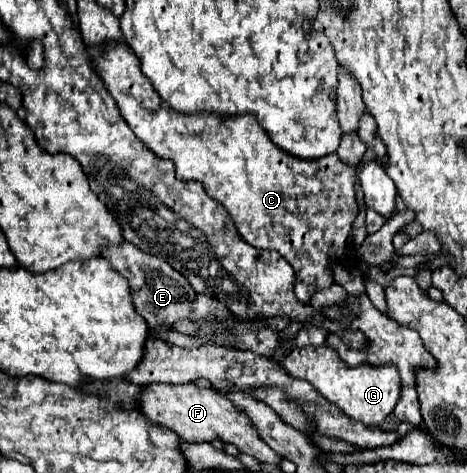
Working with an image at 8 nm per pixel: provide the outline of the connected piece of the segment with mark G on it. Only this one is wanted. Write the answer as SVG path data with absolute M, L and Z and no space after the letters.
M305 346L291 350L283 359L283 367L288 374L307 380L313 384L313 388L331 404L339 406L349 418L363 422L365 426L379 426L393 410L395 402L399 400L401 380L397 374L397 368L387 366L347 366L331 346Z

